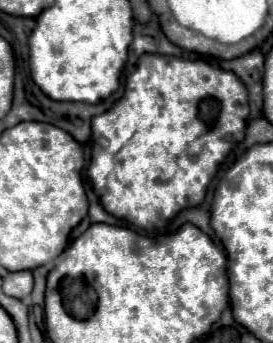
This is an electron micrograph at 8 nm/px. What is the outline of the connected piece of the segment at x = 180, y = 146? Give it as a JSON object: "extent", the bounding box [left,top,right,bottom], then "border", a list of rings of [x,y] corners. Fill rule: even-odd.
{"extent":[88,54,249,230],"border":[[[143,54],[139,58],[139,64],[135,68],[135,72],[131,76],[127,76],[125,82],[125,94],[123,98],[107,112],[99,114],[92,119],[92,155],[88,167],[88,177],[93,186],[95,194],[101,196],[101,204],[103,208],[121,220],[131,222],[137,228],[143,230],[159,230],[171,224],[171,220],[183,210],[183,208],[195,208],[203,202],[205,198],[205,190],[207,184],[211,182],[211,178],[215,176],[219,164],[225,160],[225,156],[231,152],[231,148],[241,142],[245,138],[245,128],[247,128],[247,116],[249,116],[249,102],[247,102],[247,88],[245,84],[233,74],[233,72],[225,72],[221,68],[211,66],[209,62],[203,60],[183,60],[183,58],[175,58],[175,56],[163,56],[163,54]]]}

